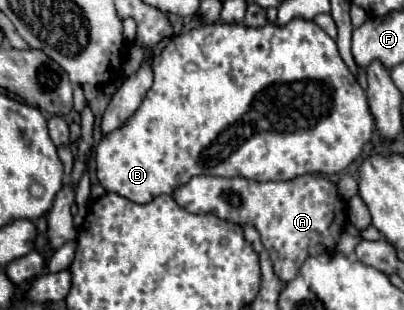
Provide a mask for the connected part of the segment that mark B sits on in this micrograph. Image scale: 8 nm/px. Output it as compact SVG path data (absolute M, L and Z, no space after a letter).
M294 18L286 26L273 26L268 24L259 28L251 28L244 24L226 24L226 22L212 22L204 24L198 28L192 28L184 34L172 36L166 48L160 52L160 58L156 56L152 62L154 70L154 84L144 96L140 108L114 132L106 134L98 144L96 144L96 166L98 166L98 180L106 188L106 192L116 192L132 202L150 202L152 198L160 194L172 194L172 190L180 184L186 184L192 176L198 174L210 174L210 176L244 176L252 178L258 182L266 180L292 180L302 174L336 174L350 166L360 154L364 144L372 136L374 128L374 118L368 110L366 94L356 82L356 78L350 74L346 64L342 62L336 42L316 24L308 20Z

